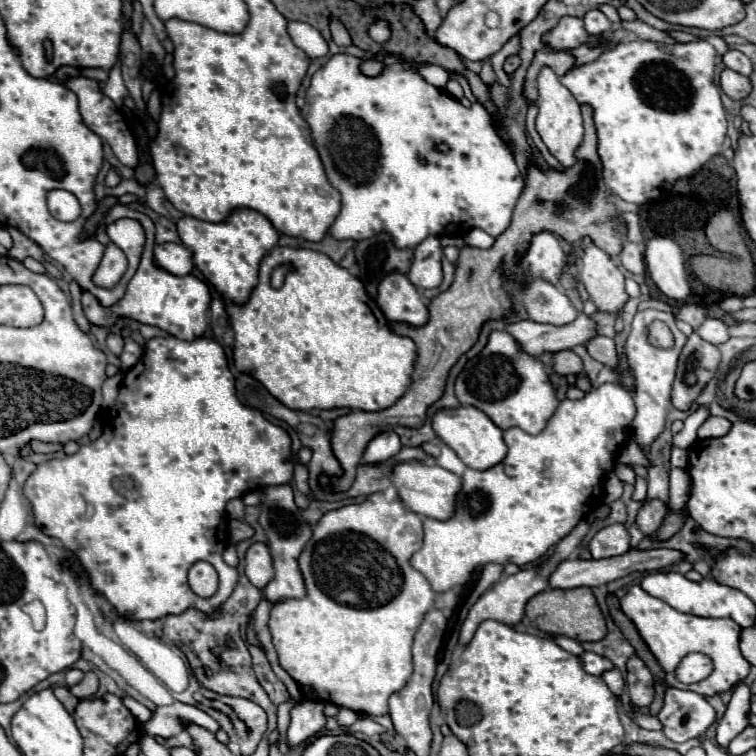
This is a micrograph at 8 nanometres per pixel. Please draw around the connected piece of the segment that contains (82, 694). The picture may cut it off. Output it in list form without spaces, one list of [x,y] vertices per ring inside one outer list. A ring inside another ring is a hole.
[[[88,671],[80,683],[76,683],[76,685],[70,687],[70,691],[72,691],[72,695],[76,695],[78,699],[88,699],[88,697],[92,697],[92,695],[98,691],[98,677],[96,677],[96,673],[94,673],[94,671]]]

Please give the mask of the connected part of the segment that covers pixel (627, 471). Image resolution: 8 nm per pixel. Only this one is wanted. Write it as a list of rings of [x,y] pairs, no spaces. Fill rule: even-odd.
[[[616,465],[614,473],[618,475],[618,479],[622,483],[634,483],[636,481],[636,473],[634,473],[634,469],[630,465]]]

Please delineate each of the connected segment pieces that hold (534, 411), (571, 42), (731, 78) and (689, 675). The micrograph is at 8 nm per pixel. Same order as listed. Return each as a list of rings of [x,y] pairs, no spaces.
[[[494,331],[480,355],[466,363],[456,379],[456,397],[462,405],[472,405],[486,413],[500,429],[520,427],[530,435],[540,433],[558,407],[540,359],[526,355],[506,331]]]
[[[562,17],[546,37],[542,37],[544,45],[548,45],[552,51],[570,51],[588,41],[588,33],[584,29],[582,19],[578,17]]]
[[[724,69],[724,71],[720,73],[720,87],[722,87],[722,91],[724,91],[730,99],[734,99],[734,101],[746,99],[748,93],[750,93],[750,89],[752,89],[748,77],[744,77],[744,75],[740,75],[740,73],[734,73],[732,69]]]
[[[690,653],[690,655],[686,655],[680,661],[678,669],[676,669],[676,677],[682,683],[702,681],[710,673],[712,673],[712,661],[710,661],[708,655],[702,655],[702,653]]]

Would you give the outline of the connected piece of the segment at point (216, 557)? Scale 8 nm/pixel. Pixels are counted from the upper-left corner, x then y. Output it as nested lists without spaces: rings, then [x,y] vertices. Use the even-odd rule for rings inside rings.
[[[154,337],[146,343],[146,351],[142,355],[142,359],[138,361],[138,367],[134,365],[122,379],[120,385],[120,393],[118,399],[110,410],[111,422],[109,427],[105,427],[102,435],[86,445],[80,445],[80,449],[74,455],[66,455],[62,459],[50,459],[44,461],[40,465],[36,465],[34,473],[28,477],[26,485],[24,485],[24,495],[32,505],[34,511],[34,525],[46,533],[48,537],[56,537],[62,541],[64,549],[70,551],[82,565],[82,569],[86,571],[92,589],[106,597],[110,601],[110,605],[116,609],[116,613],[120,617],[132,619],[132,621],[142,621],[142,619],[160,619],[170,615],[178,615],[184,613],[190,607],[196,607],[204,613],[214,611],[216,607],[220,607],[234,591],[236,583],[238,583],[238,571],[228,567],[222,561],[222,551],[228,545],[228,521],[224,517],[224,507],[226,501],[242,497],[246,491],[252,489],[260,489],[266,485],[282,485],[288,483],[294,477],[294,461],[292,461],[292,439],[288,435],[286,429],[270,423],[262,411],[258,409],[250,409],[246,405],[242,405],[236,397],[236,389],[234,389],[234,377],[230,373],[228,367],[228,359],[224,357],[224,349],[216,339],[210,337],[200,337],[194,341],[182,341],[176,337]],[[196,561],[208,561],[220,575],[220,587],[218,591],[204,599],[198,597],[190,585],[188,585],[188,569],[196,563]]]

